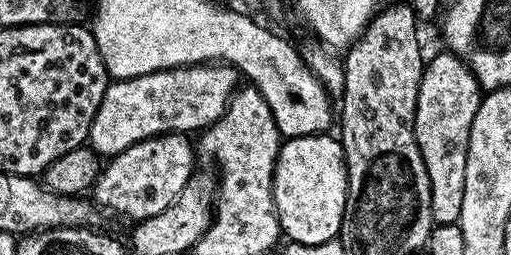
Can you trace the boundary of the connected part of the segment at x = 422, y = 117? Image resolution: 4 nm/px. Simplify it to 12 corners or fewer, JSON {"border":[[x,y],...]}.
{"border":[[454,53],[423,67],[415,138],[431,219],[456,224],[479,81]]}

